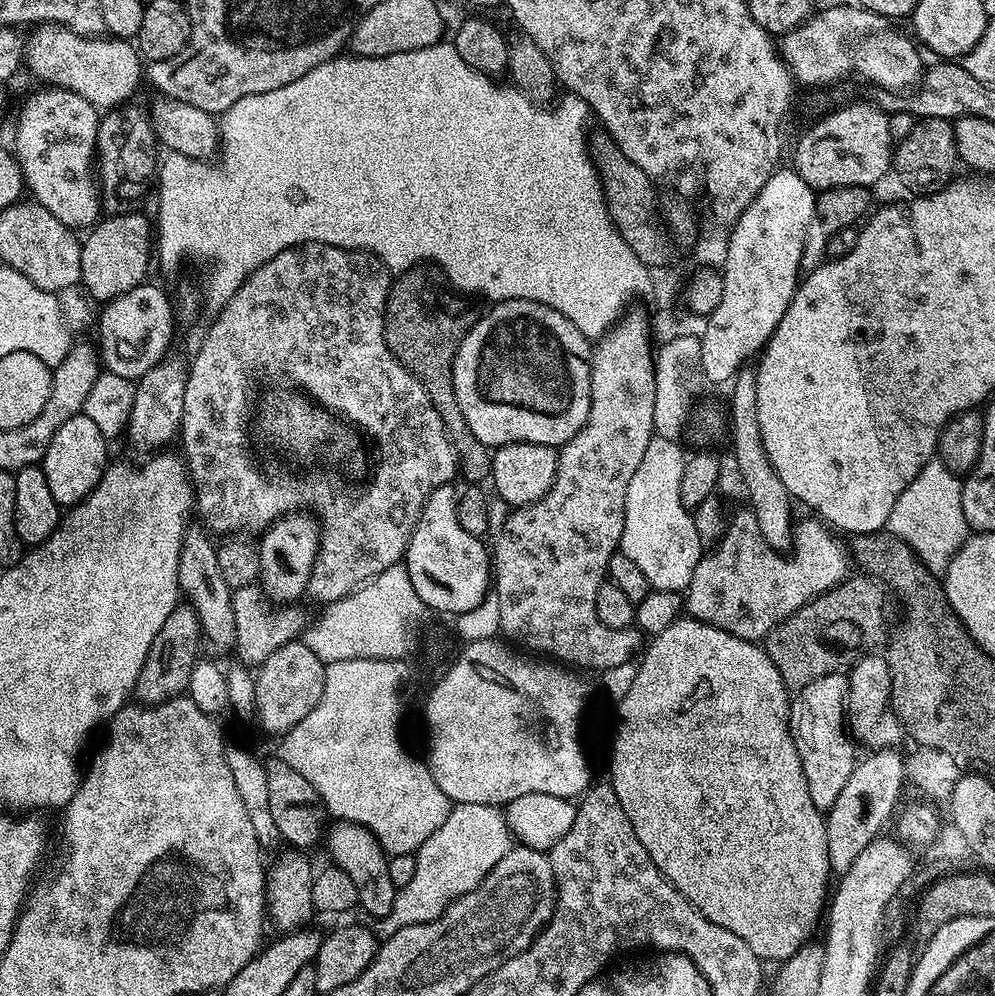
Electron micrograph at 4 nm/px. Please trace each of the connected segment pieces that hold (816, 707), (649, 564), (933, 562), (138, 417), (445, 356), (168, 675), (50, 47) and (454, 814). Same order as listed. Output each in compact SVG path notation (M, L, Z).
M834 671L829 676L818 678L810 682L806 687L799 689L791 697L788 709L788 729L792 732L792 741L798 750L798 758L802 758L802 770L806 774L806 786L810 790L810 798L814 806L821 810L827 810L834 806L838 793L858 763L858 755L852 749L853 737L846 727L846 701L848 698L848 677L839 671Z
M654 434L646 446L627 487L619 551L642 570L653 591L670 590L682 594L687 591L694 568L703 556L704 545L699 540L693 513L681 500L686 452L680 444Z
M939 458L929 460L914 482L898 494L898 502L894 502L894 510L890 510L886 528L892 535L902 538L931 572L943 573L970 535L966 514L962 514L961 477Z
M165 358L135 381L134 410L130 410L126 432L129 437L132 435L132 440L138 447L160 450L168 446L171 440L173 443L177 439L182 422L182 406L186 398L187 377L188 364L185 361Z
M396 276L392 289L388 290L388 301L384 307L384 337L386 346L402 362L402 366L411 376L416 376L418 382L426 390L426 394L434 402L434 406L444 418L445 425L464 428L464 419L460 407L456 405L456 395L452 385L452 359L456 356L456 347L460 345L464 335L460 328L448 328L448 324L440 324L440 312L432 308L432 296L428 296L428 288L424 288L424 280L420 276L408 276L402 280Z
M187 602L177 603L170 618L166 618L162 630L158 630L150 646L150 654L146 654L142 674L136 683L136 692L141 705L161 704L187 693L191 668L198 661L196 651L200 648L200 628L202 628L202 621L192 605Z
M37 24L26 36L26 68L29 68L45 85L57 88L68 88L76 92L86 102L90 102L98 110L104 108L119 109L123 100L128 100L136 92L142 80L142 57L135 47L127 40L115 38L97 38L95 36L79 36L68 28L58 24Z
M458 804L448 813L446 822L422 842L422 846L414 853L416 865L414 866L414 878L406 882L404 888L399 889L394 898L394 906L388 916L383 917L384 932L391 934L402 930L406 926L418 926L422 922L430 922L438 918L449 908L459 896L464 896L470 890L474 890L506 858L506 854L514 847L512 831L508 829L508 821L505 813L499 807L487 804Z

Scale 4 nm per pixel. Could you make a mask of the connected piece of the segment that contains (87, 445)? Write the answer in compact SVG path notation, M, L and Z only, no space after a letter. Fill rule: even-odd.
M83 414L58 426L58 434L50 438L50 446L44 455L42 467L46 474L46 486L50 486L50 494L54 494L61 506L80 504L96 489L104 476L104 469L110 463L108 444L109 437L104 436L102 430Z

